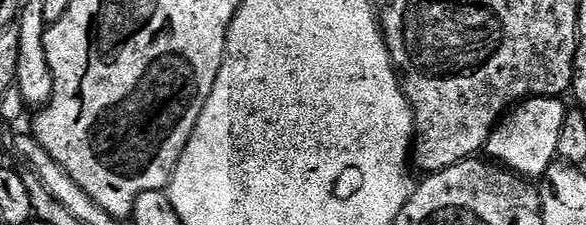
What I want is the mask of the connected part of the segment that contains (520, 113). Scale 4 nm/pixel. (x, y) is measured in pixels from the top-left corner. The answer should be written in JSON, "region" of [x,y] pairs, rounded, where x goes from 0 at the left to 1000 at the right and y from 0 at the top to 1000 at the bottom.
{"region":[[[899,431],[879,467],[836,591],[836,613],[829,622],[828,693],[838,720],[899,796],[923,791],[952,698],[956,564],[962,564],[969,498],[969,467],[962,453],[964,444],[949,431]]]}

